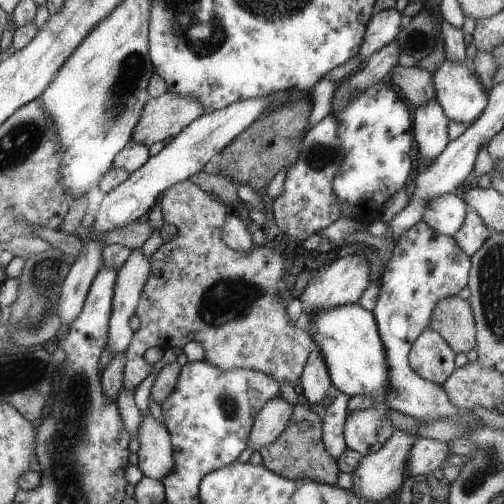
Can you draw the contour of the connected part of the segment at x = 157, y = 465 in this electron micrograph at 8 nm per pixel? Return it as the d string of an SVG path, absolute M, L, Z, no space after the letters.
M146 414L142 417L137 434L139 438L137 466L144 476L161 482L171 473L174 466L174 447L168 426L152 415Z

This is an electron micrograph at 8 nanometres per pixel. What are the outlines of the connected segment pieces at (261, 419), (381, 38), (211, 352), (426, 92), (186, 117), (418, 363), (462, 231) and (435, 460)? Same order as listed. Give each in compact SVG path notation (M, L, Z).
M281 394L280 397L274 397L268 402L258 413L248 447L256 448L256 451L259 451L263 446L276 440L288 426L290 417L293 415L293 408L294 406L289 404Z
M396 8L373 13L365 32L364 44L361 45L357 55L362 64L397 38L403 27L402 19L403 14Z
M186 179L177 182L176 185L170 186L165 192L160 196L158 204L163 210L163 220L168 222L168 224L174 224L178 234L174 239L169 242L163 242L162 245L152 254L151 256L151 271L149 280L145 284L143 294L141 295L141 300L138 303L136 314L140 318L142 328L139 328L135 333L132 333L130 348L128 350L129 361L127 362L127 371L125 378L125 387L135 392L136 387L152 372L152 366L144 366L144 352L148 350L148 346L161 346L164 350L171 348L183 348L185 344L190 341L198 341L203 344L205 348L205 361L214 363L214 366L221 368L223 371L229 371L232 369L248 369L257 370L265 372L270 376L273 376L281 384L284 382L289 382L292 385L300 381L300 376L304 372L305 365L308 364L308 358L310 353L314 349L314 340L311 334L304 332L304 328L300 330L298 326L290 324L288 320L288 314L286 314L286 308L277 299L277 294L282 288L282 274L288 272L286 270L286 260L280 256L280 253L273 251L272 249L267 249L264 246L256 246L252 249L251 253L242 253L240 251L235 251L233 248L225 242L222 238L221 228L225 224L226 217L228 217L228 212L226 212L226 206L222 200L212 196L209 192L202 190L197 184L194 184L190 179Z
M399 64L391 68L392 80L404 92L407 100L414 106L435 99L435 88L432 73L418 66L402 67Z
M166 91L158 98L149 98L146 106L144 106L141 118L133 130L131 139L150 146L155 142L163 141L165 138L176 137L177 134L180 134L182 130L192 124L202 114L204 114L204 106L201 104L200 99L179 97Z
M426 329L413 342L409 353L410 366L427 381L443 385L454 372L456 352L438 331Z
M469 209L462 226L453 232L453 237L458 246L472 256L491 234L492 230L485 225L482 217L474 209Z
M418 438L407 452L407 467L409 476L415 478L429 476L434 470L441 468L446 457L451 455L445 442Z

